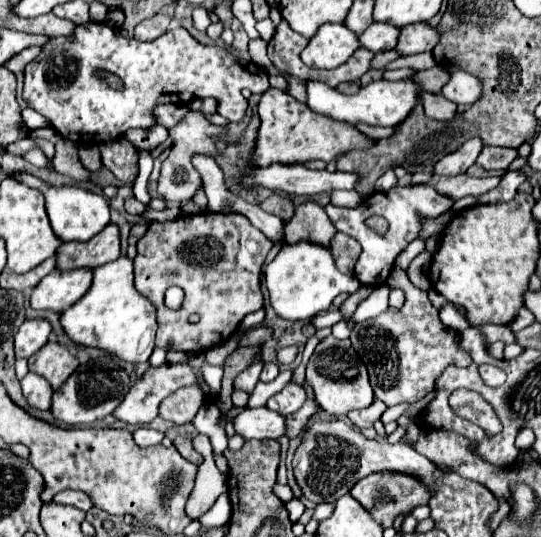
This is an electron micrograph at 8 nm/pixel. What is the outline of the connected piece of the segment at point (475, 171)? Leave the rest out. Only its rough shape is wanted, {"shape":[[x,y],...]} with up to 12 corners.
{"shape":[[474,163],[466,173],[470,177],[503,177],[506,170],[486,171]]}

